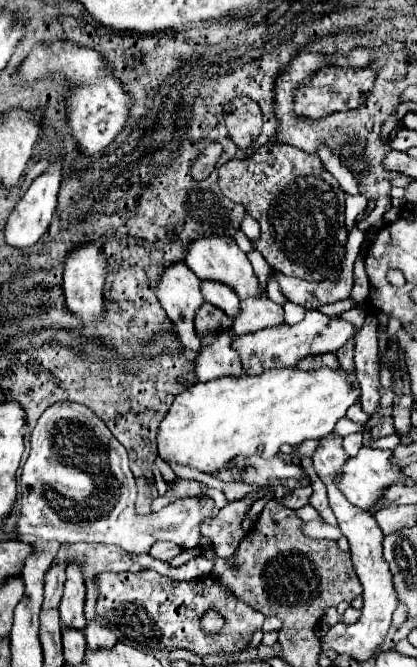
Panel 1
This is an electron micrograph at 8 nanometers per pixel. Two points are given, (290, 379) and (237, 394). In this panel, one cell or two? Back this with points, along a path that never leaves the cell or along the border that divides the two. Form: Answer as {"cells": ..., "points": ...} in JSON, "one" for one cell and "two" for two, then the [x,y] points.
{"cells":"one","points":[[266,385]]}

